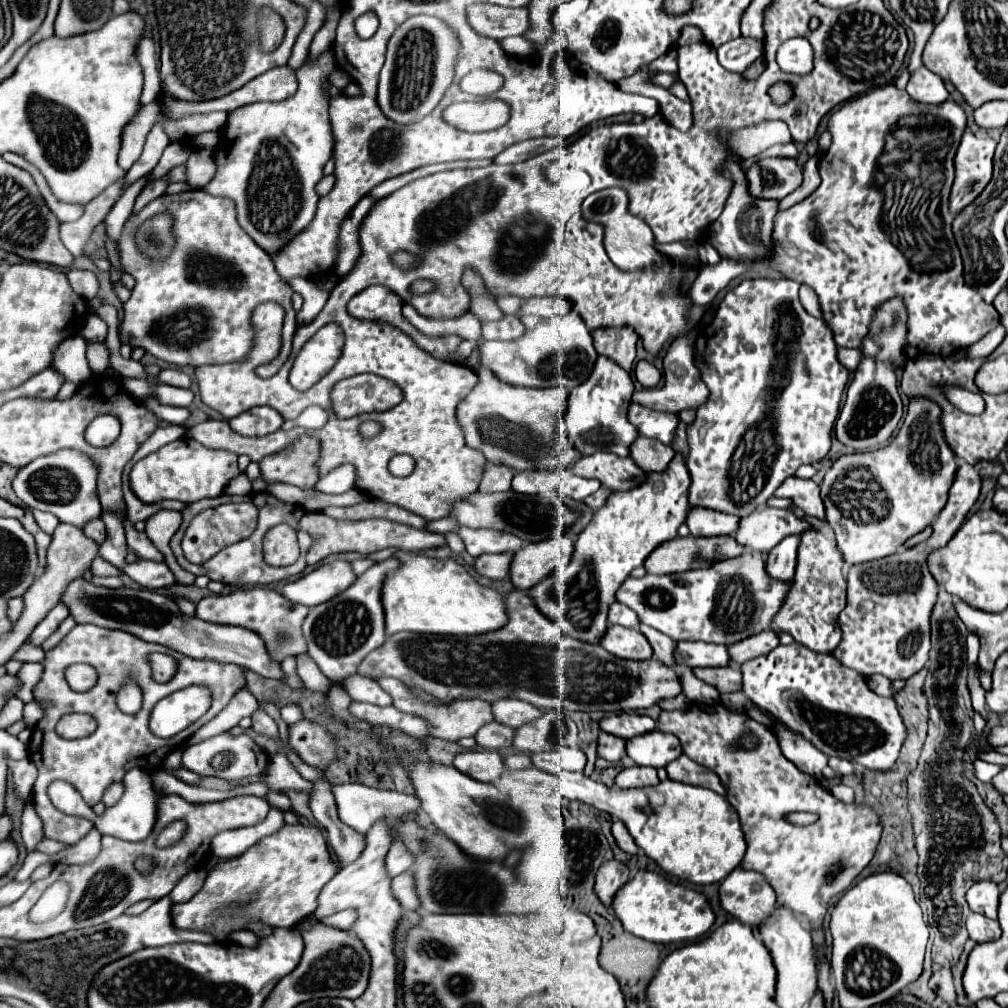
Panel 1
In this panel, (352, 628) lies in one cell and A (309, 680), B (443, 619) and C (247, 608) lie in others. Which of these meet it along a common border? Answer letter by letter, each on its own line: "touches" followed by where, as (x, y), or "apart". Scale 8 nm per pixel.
A: touches (319, 668)
B: touches (381, 592)
C: touches (301, 633)

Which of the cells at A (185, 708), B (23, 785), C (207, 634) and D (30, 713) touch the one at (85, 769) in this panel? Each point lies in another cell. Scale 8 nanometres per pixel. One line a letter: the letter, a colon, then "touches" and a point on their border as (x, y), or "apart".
A: touches (186, 726)
B: touches (36, 776)
C: touches (162, 644)
D: touches (43, 711)

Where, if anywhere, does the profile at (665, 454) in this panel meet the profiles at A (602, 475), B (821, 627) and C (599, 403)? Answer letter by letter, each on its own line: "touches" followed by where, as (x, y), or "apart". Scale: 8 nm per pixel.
A: touches (636, 464)
B: apart
C: touches (631, 444)

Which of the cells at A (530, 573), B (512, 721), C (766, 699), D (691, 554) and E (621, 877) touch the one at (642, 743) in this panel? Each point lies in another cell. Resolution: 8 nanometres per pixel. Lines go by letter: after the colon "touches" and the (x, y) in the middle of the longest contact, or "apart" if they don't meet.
A: apart
B: apart
C: apart
D: apart
E: apart

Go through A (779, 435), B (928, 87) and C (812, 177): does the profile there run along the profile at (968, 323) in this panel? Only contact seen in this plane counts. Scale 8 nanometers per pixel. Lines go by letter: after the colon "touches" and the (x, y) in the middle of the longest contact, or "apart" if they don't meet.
A: touches (830, 331)
B: touches (923, 103)
C: touches (811, 193)

